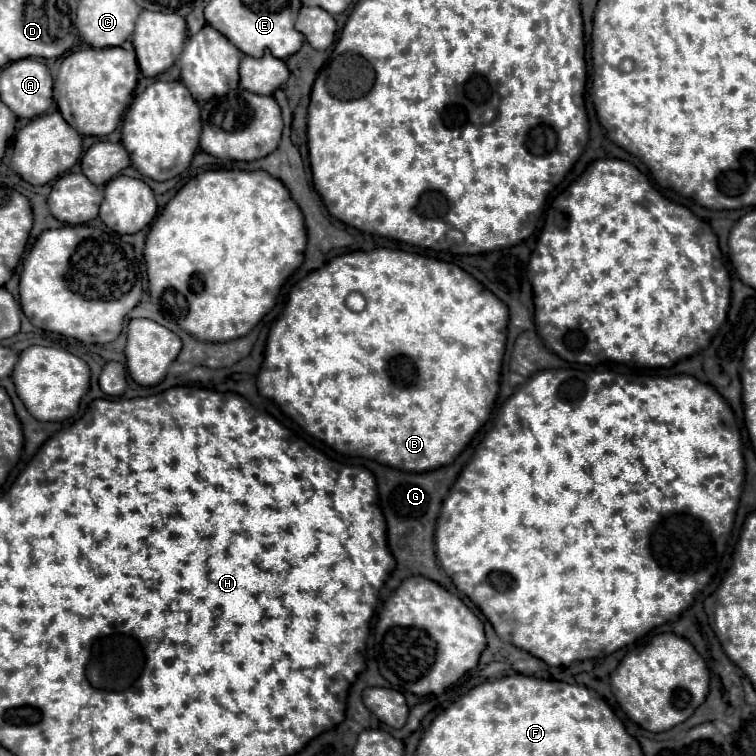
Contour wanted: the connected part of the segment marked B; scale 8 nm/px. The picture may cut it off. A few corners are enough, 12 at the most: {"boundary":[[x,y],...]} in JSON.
{"boundary":[[338,255],[260,393],[338,453],[450,465],[508,307],[458,265]]}

